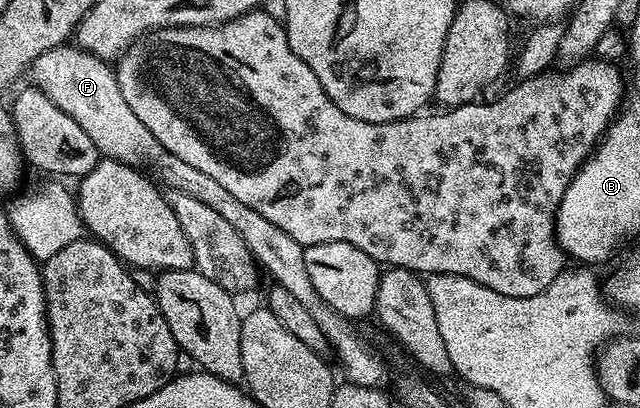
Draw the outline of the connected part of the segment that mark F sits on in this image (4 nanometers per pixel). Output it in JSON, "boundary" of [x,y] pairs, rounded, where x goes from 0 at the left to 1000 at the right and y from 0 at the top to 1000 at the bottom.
{"boundary":[[[95,113],[72,123],[50,154],[47,186],[48,203],[63,216],[91,260],[91,270],[103,270],[134,328],[141,328],[141,348],[155,368],[158,385],[170,392],[189,392],[192,402],[208,407],[227,407],[244,412],[244,422],[264,451],[264,463],[297,475],[297,485],[309,485],[309,495],[317,495],[320,505],[328,505],[328,515],[341,515],[366,564],[384,593],[384,603],[394,615],[402,650],[414,669],[419,667],[427,679],[430,694],[439,696],[472,750],[478,750],[484,779],[497,789],[497,809],[513,833],[514,855],[525,860],[525,882],[538,900],[536,929],[547,941],[572,946],[573,951],[594,951],[598,931],[606,922],[606,902],[600,895],[600,882],[588,863],[575,855],[575,843],[556,814],[548,814],[545,787],[538,777],[525,772],[517,755],[513,755],[506,733],[491,711],[491,699],[484,694],[484,672],[478,664],[478,632],[475,630],[477,600],[469,598],[447,564],[428,554],[417,534],[409,534],[403,515],[391,515],[384,495],[372,495],[359,466],[353,466],[345,451],[328,436],[316,417],[305,407],[295,407],[292,397],[284,397],[272,377],[266,377],[228,309],[222,309],[222,297],[216,292],[216,279],[197,260],[197,240],[191,240],[191,211],[184,211],[184,191],[177,159],[166,147],[155,147],[147,132],[131,125],[123,113]]]}

